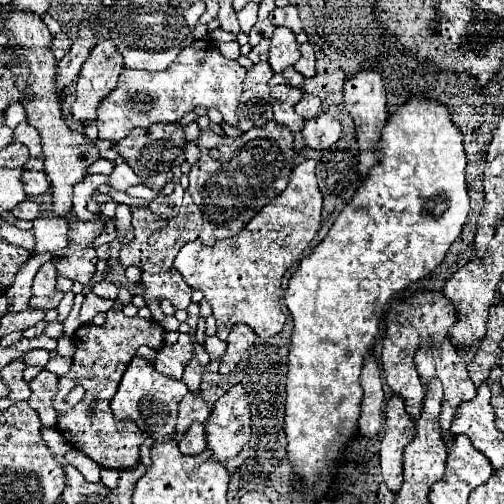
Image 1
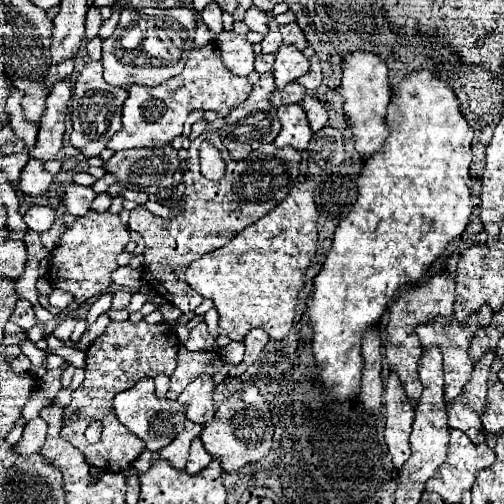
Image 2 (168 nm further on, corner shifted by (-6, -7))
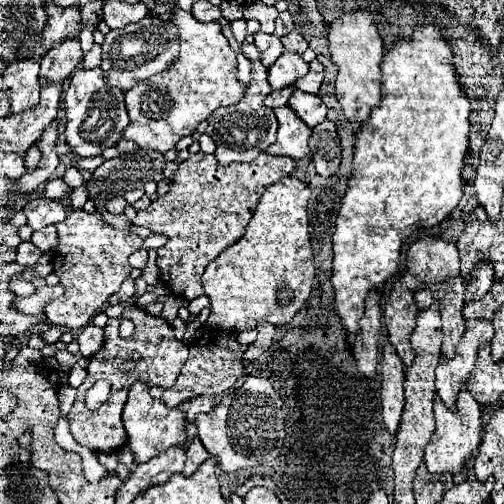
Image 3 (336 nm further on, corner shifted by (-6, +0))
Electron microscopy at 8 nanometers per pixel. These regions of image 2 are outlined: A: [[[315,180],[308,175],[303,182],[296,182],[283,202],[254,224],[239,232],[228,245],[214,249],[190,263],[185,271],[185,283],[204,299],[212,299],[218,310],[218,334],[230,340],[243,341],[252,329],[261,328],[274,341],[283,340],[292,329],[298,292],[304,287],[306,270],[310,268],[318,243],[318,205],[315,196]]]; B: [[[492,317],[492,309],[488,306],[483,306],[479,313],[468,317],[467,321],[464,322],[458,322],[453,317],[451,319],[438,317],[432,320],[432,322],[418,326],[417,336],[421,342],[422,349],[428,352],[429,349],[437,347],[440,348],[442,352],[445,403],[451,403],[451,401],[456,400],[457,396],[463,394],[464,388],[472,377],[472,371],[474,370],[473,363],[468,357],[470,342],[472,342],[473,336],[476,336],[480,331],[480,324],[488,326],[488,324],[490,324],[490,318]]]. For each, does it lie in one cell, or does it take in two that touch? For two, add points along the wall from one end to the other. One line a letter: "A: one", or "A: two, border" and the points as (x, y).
A: one
B: one

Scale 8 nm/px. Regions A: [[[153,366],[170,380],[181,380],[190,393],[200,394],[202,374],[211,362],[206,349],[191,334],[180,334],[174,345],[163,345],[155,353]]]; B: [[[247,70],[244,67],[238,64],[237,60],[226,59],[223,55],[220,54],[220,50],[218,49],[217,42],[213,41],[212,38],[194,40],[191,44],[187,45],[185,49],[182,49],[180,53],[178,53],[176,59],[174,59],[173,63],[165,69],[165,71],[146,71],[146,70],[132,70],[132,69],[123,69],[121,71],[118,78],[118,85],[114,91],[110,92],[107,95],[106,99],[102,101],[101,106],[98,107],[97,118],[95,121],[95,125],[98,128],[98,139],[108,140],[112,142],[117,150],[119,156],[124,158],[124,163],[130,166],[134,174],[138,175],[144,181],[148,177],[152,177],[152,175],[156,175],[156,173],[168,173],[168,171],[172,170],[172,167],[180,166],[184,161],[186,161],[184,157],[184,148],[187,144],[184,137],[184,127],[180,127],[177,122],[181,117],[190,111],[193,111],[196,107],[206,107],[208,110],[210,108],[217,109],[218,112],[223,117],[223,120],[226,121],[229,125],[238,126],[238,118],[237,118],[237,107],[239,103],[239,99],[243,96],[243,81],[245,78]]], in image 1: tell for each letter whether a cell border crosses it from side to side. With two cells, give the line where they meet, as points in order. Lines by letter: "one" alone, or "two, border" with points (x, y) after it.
A: two, border (193, 340), (194, 354), (182, 370), (181, 380)
B: two, border (176, 123), (158, 122), (147, 127), (135, 127), (114, 144)

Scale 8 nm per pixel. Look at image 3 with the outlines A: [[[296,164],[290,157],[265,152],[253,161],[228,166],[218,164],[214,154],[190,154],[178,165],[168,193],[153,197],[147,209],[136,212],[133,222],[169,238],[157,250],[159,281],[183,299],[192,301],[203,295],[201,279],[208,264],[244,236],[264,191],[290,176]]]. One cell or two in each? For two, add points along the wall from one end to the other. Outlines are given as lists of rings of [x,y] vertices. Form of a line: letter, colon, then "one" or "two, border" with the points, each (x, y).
A: one

